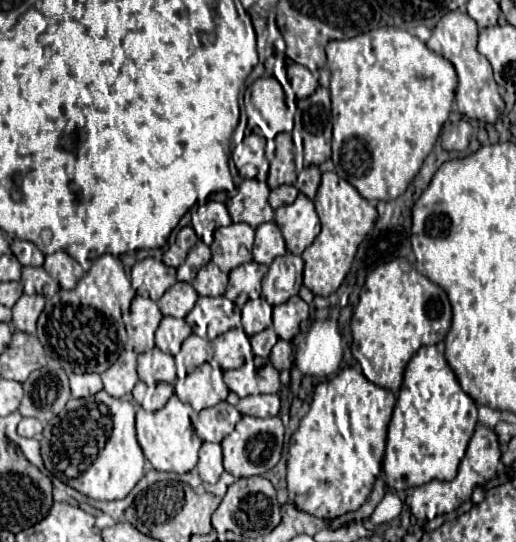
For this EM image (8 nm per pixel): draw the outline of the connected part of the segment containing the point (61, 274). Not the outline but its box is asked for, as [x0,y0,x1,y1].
[44,251,84,289]

